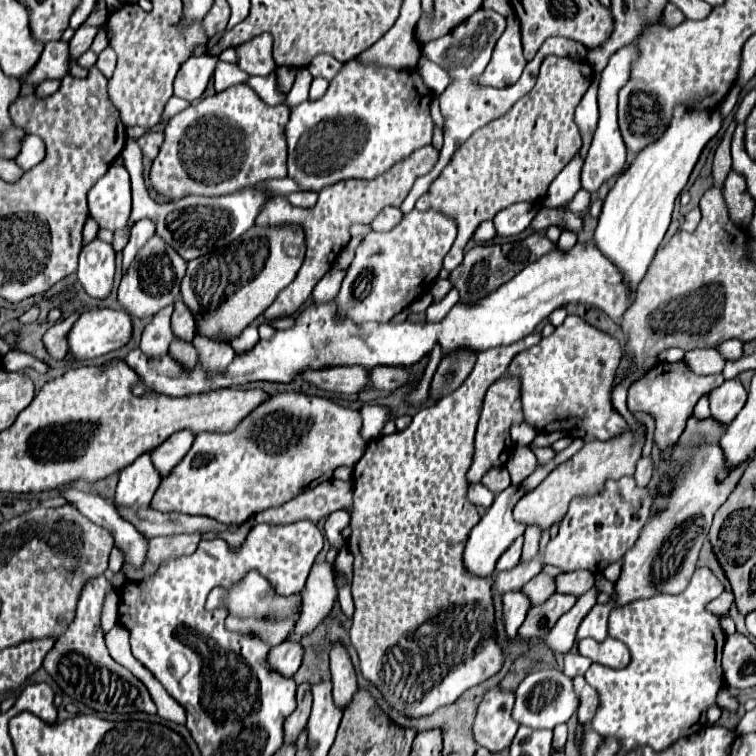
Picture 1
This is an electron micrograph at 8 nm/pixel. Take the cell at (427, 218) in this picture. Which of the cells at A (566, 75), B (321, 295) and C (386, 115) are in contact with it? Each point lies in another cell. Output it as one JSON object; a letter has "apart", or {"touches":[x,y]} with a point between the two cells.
{"A":{"touches":[447,215]},"B":{"touches":[341,283]},"C":"apart"}

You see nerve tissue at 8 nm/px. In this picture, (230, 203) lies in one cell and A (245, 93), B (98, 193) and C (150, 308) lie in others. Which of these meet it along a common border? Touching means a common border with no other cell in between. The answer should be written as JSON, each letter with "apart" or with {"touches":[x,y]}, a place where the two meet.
{"A":{"touches":[216,195]},"B":{"touches":[130,193]},"C":{"touches":[171,246]}}

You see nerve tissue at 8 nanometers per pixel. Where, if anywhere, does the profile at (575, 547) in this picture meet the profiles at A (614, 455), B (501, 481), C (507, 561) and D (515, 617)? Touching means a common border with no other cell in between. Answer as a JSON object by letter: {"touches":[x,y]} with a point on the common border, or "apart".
{"A":{"touches":[593,494]},"B":"apart","C":{"touches":[509,569]},"D":{"touches":[512,590]}}

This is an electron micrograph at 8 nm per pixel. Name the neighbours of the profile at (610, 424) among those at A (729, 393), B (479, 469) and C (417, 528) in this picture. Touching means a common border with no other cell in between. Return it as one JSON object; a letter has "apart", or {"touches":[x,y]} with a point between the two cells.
{"A":"apart","B":{"touches":[520,393]},"C":{"touches":[519,352]}}

